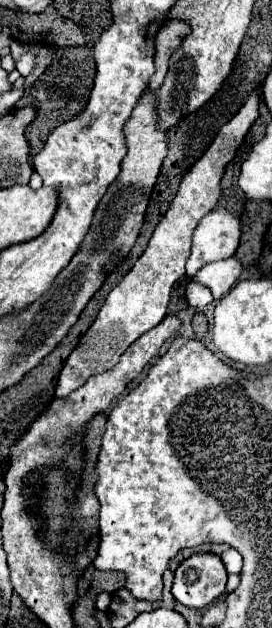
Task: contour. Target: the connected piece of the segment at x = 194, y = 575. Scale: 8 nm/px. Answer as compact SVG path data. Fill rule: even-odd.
M198 553L184 559L174 571L172 595L192 611L200 611L226 589L226 569L214 553Z

